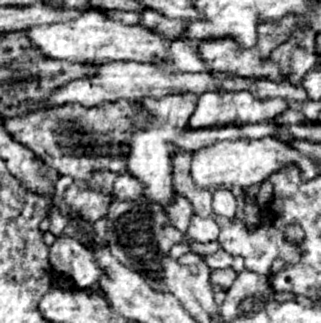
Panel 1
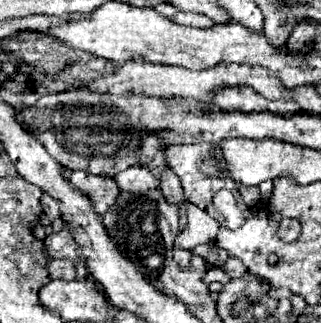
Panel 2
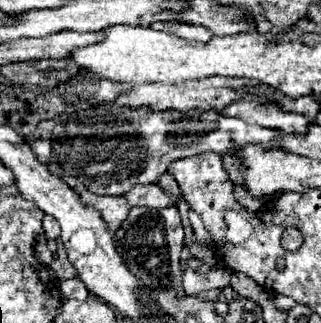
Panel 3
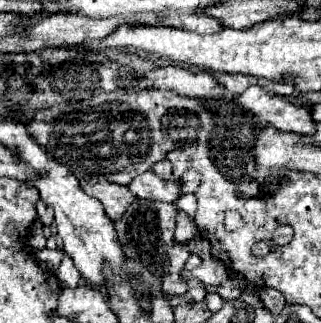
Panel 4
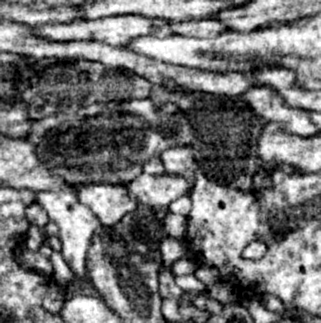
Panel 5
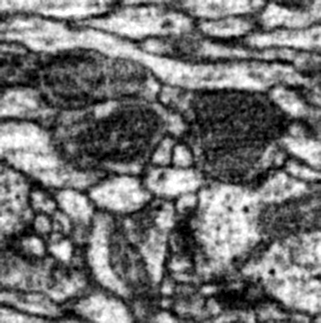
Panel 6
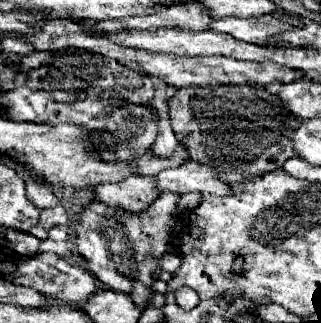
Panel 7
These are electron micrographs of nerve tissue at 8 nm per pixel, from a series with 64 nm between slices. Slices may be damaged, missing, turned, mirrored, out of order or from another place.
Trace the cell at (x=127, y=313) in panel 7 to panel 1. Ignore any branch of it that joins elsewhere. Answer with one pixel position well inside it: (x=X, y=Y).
(x=82, y=310)

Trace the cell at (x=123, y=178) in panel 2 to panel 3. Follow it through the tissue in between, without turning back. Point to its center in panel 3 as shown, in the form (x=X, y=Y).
(x=152, y=195)

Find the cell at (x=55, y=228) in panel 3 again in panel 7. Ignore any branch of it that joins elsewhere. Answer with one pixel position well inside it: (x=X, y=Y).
(x=38, y=194)

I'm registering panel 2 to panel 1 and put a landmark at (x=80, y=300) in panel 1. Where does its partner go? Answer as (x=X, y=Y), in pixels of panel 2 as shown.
(x=76, y=291)

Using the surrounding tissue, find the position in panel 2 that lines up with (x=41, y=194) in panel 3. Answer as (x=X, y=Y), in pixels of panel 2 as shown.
(x=38, y=171)

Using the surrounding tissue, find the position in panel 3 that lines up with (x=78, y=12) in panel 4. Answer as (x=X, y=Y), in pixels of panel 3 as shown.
(x=78, y=23)

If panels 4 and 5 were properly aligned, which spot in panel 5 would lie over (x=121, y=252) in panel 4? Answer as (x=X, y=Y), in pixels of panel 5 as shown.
(x=116, y=257)

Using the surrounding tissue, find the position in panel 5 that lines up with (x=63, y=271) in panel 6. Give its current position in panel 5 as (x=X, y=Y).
(x=59, y=278)

